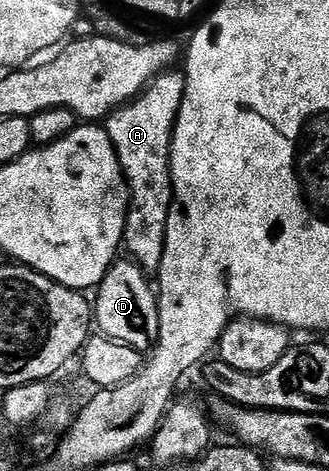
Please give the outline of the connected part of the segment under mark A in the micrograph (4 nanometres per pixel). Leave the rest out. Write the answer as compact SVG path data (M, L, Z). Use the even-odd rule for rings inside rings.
M170 69L157 76L136 99L117 108L103 123L129 183L129 212L123 247L126 252L129 250L128 258L146 273L160 272L163 261L167 217L173 204L173 130L184 92L184 70Z

